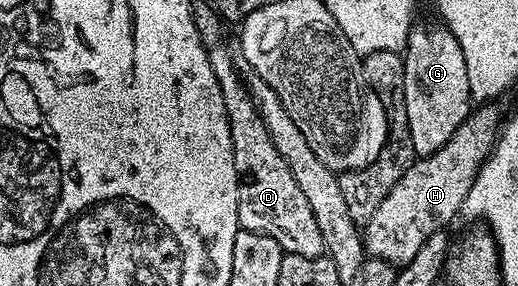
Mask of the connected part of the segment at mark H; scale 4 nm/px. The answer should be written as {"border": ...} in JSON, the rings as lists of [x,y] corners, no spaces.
{"border":[[[482,105],[479,109],[471,110],[469,117],[452,133],[452,137],[431,155],[424,155],[415,158],[413,165],[392,185],[392,193],[384,197],[384,201],[372,213],[372,221],[364,225],[364,242],[367,256],[383,259],[395,265],[404,265],[416,257],[416,252],[420,250],[420,245],[432,237],[432,233],[443,230],[454,218],[459,218],[464,201],[468,197],[468,189],[472,187],[472,181],[478,176],[478,171],[482,168],[482,162],[490,156],[494,150],[494,144],[498,142],[500,134],[500,119],[498,123],[498,111],[494,105]]]}

